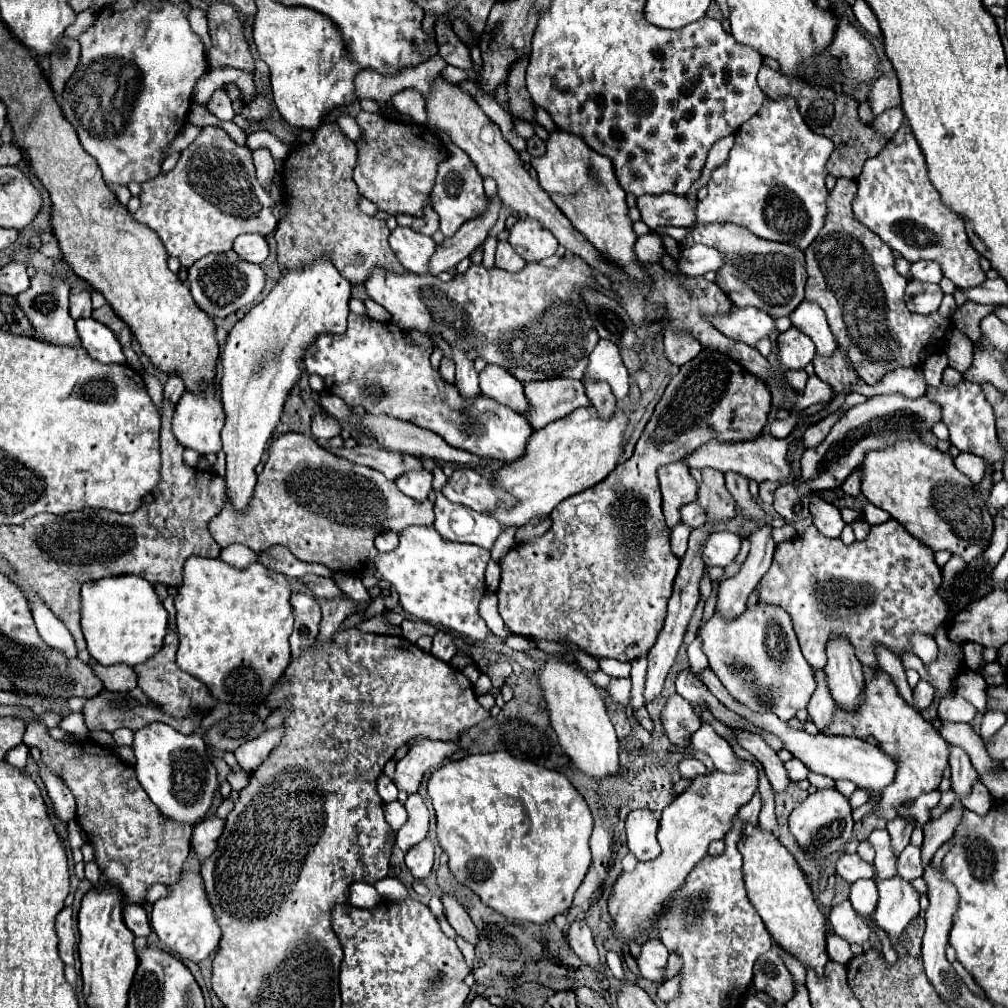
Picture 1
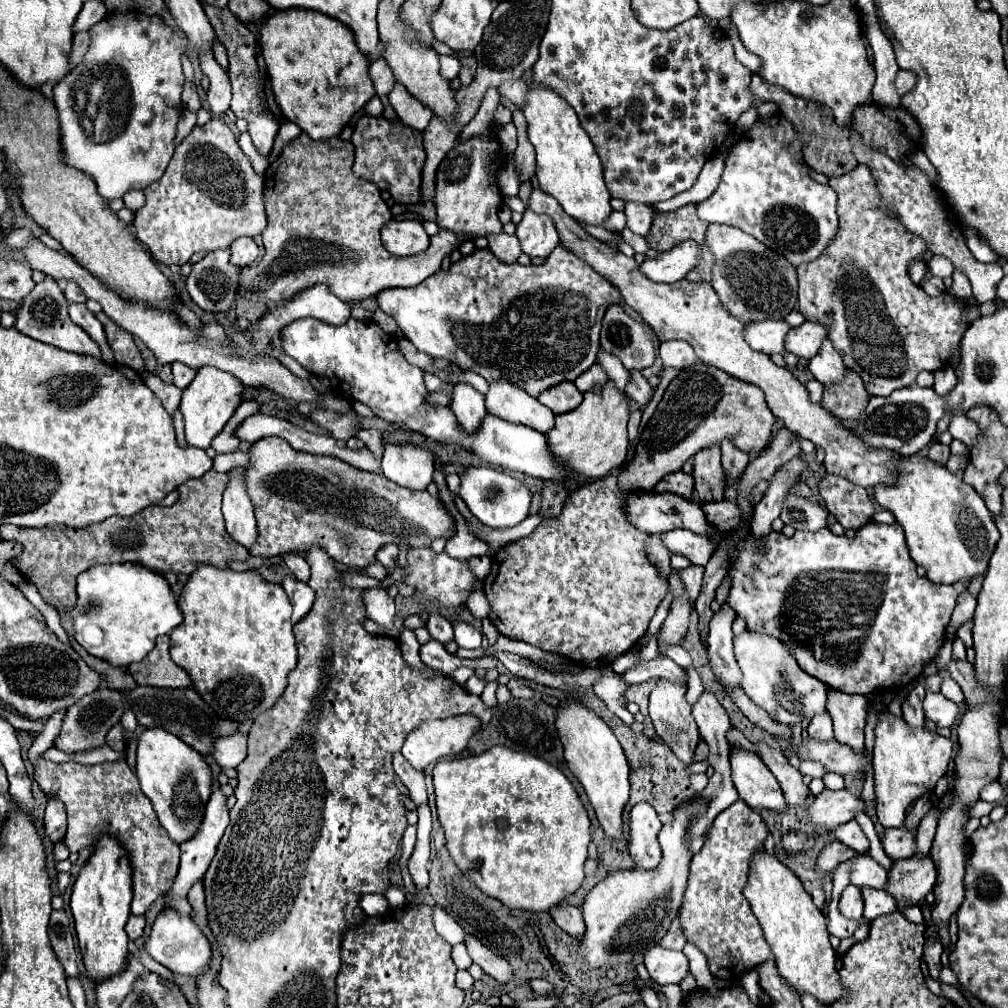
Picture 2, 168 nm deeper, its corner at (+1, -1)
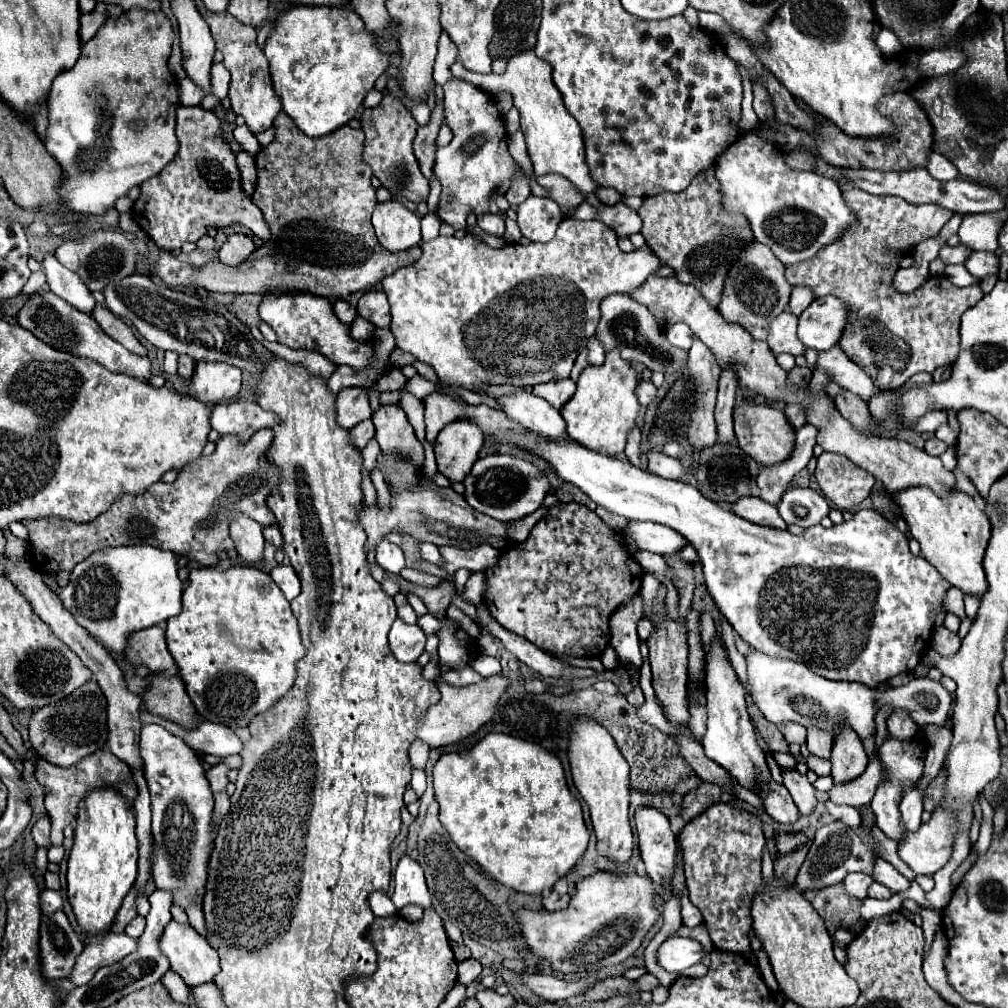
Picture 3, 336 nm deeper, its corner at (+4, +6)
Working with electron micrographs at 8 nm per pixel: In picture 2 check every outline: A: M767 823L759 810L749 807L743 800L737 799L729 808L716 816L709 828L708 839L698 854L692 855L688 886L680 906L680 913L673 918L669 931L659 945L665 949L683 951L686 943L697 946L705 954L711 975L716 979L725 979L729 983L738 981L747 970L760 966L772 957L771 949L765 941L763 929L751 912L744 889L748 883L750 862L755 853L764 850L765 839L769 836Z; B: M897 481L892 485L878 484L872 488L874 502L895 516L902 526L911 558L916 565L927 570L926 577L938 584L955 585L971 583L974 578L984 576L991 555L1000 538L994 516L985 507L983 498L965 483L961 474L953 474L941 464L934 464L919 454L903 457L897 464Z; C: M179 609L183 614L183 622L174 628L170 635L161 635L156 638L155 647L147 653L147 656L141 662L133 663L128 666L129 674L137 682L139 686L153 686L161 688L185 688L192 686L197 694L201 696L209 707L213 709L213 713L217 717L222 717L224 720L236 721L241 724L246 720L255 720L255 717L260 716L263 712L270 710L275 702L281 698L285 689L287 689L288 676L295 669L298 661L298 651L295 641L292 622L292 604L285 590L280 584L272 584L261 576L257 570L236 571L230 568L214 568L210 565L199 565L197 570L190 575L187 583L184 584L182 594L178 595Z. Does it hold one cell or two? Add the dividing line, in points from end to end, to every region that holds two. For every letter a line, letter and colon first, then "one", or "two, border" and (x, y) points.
A: two, border (678, 915), (682, 933), (688, 942)
B: one
C: two, border (169, 635), (168, 652), (170, 658), (188, 675), (192, 685)

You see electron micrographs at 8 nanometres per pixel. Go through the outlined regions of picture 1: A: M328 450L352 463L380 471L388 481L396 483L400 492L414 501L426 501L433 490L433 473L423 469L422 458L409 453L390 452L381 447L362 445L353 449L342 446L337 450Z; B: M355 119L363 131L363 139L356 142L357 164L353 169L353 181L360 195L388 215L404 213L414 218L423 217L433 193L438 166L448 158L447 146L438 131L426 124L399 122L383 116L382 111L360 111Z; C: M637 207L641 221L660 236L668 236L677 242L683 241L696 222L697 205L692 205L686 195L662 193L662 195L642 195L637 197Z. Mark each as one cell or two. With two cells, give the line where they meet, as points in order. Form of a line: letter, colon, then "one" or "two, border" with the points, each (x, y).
A: two, border (423, 469), (407, 471), (395, 482)
B: one
C: two, border (690, 228), (658, 225), (652, 229)

